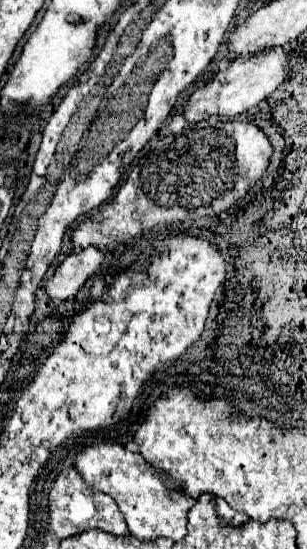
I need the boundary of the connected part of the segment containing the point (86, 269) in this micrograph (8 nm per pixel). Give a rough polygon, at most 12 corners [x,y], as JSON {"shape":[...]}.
{"shape":[[105,252],[69,254],[45,284],[49,298],[69,298],[99,270]]}

